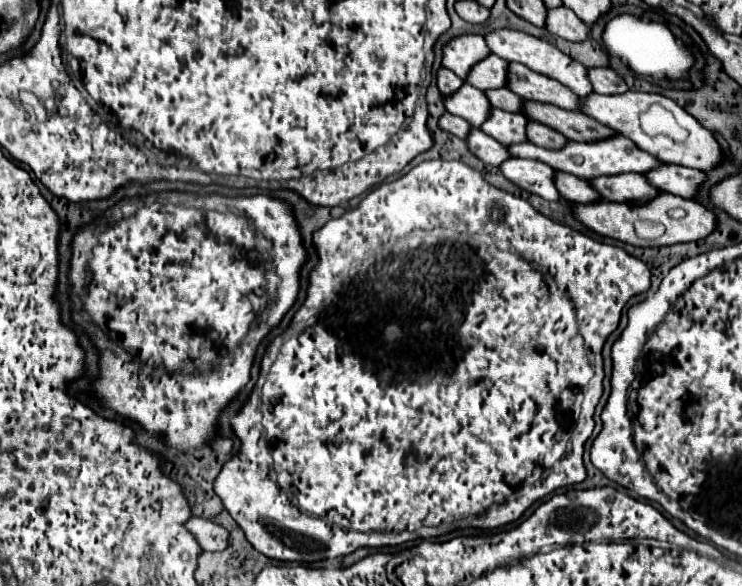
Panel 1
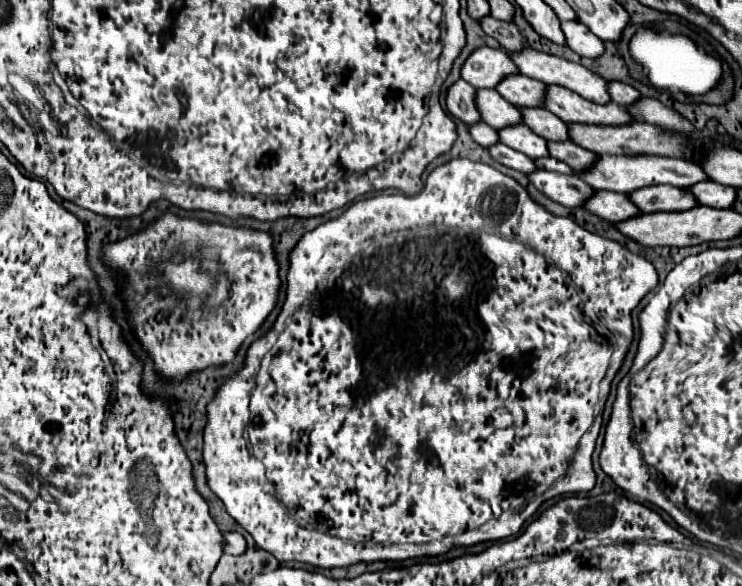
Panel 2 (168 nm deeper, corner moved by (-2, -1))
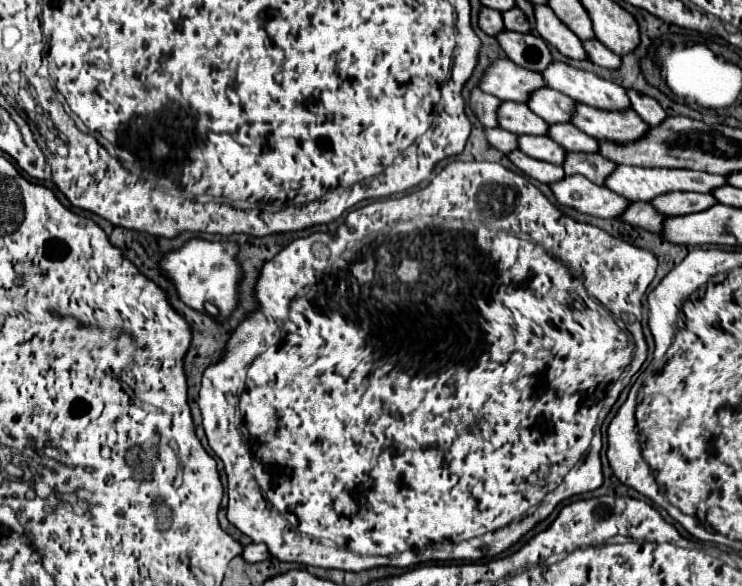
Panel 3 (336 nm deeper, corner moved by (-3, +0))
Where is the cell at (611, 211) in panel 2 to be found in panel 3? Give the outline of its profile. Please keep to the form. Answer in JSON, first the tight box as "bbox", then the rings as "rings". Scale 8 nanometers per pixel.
{"bbox":[622,203,666,233],"rings":[[[630,203],[630,207],[622,215],[622,221],[652,233],[662,233],[666,217],[658,213],[650,203]]]}

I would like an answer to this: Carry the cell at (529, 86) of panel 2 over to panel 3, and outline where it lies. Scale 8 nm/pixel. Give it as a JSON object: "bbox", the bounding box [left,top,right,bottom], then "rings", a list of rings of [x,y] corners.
{"bbox":[528,87,576,125],"rings":[[[550,87],[538,89],[538,93],[534,93],[534,97],[530,97],[528,107],[542,117],[544,121],[548,121],[550,125],[554,123],[570,123],[570,117],[574,115],[574,105],[576,101],[566,97],[564,93],[558,93]]]}

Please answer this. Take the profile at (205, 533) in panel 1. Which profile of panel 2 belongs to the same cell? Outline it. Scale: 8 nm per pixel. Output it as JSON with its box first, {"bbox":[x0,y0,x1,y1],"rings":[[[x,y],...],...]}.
{"bbox":[223,532,245,556],"rings":[[[223,532],[223,540],[225,540],[225,544],[223,544],[223,552],[225,554],[233,554],[233,556],[237,556],[237,554],[243,554],[243,550],[245,550],[245,538],[239,534],[239,532]]]}

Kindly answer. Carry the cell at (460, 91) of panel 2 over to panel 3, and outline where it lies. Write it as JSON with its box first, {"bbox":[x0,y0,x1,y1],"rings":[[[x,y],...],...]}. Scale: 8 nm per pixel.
{"bbox":[470,89,502,129],"rings":[[[472,89],[470,93],[470,107],[476,113],[476,117],[480,119],[480,123],[490,129],[490,127],[498,127],[498,107],[502,101],[498,101],[498,97],[484,93],[482,89]]]}

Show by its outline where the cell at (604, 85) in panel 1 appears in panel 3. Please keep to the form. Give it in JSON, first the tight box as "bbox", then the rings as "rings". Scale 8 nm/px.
{"bbox":[628,89,668,127],"rings":[[[634,89],[628,91],[628,97],[630,97],[630,101],[632,101],[632,109],[634,109],[650,127],[662,123],[662,121],[668,117],[666,111],[662,109],[662,105],[660,105],[656,99],[652,99],[652,97],[648,97],[648,95],[642,95],[642,93],[634,91]]]}

